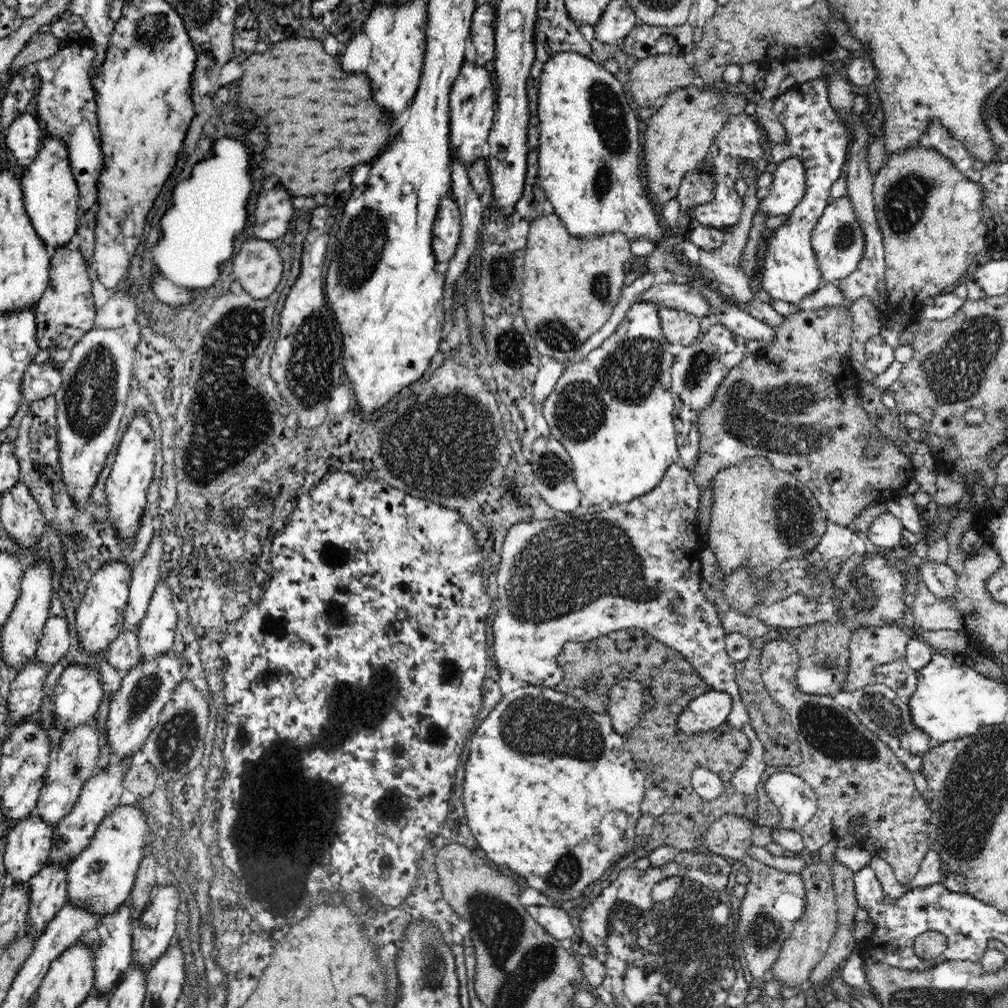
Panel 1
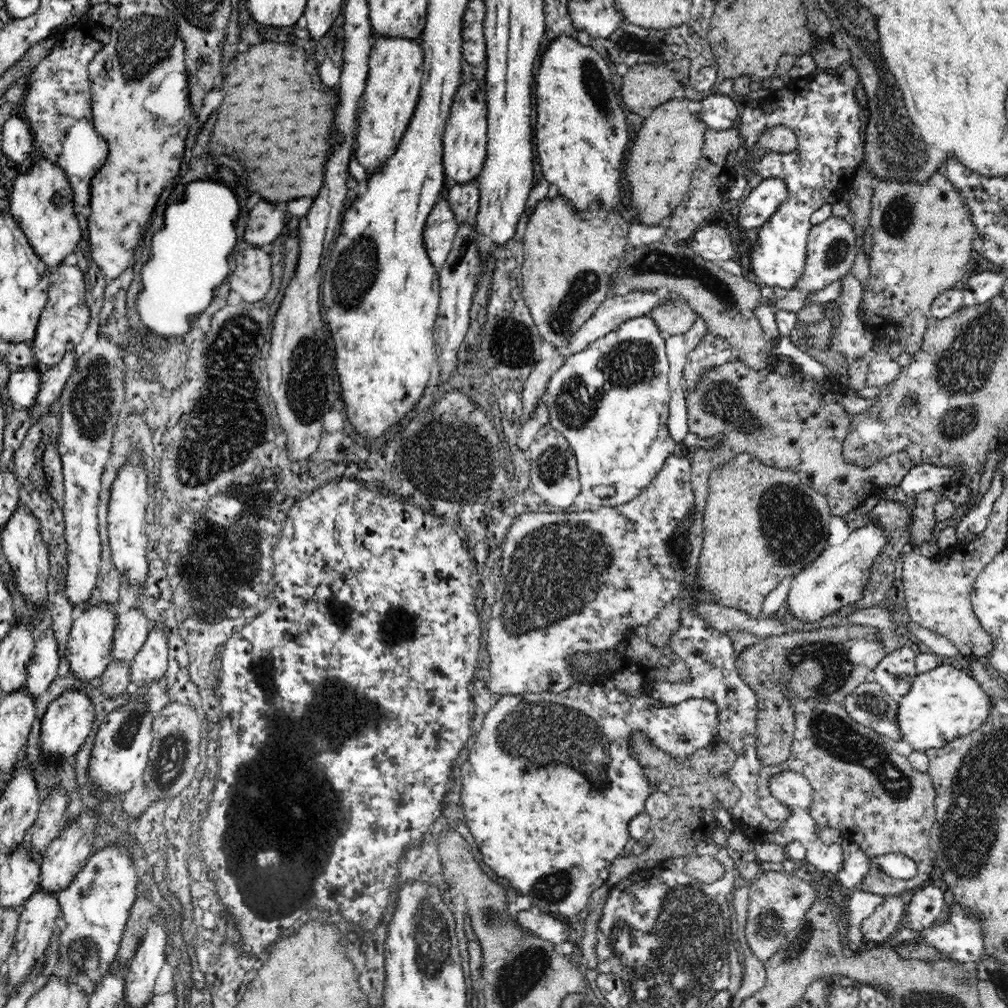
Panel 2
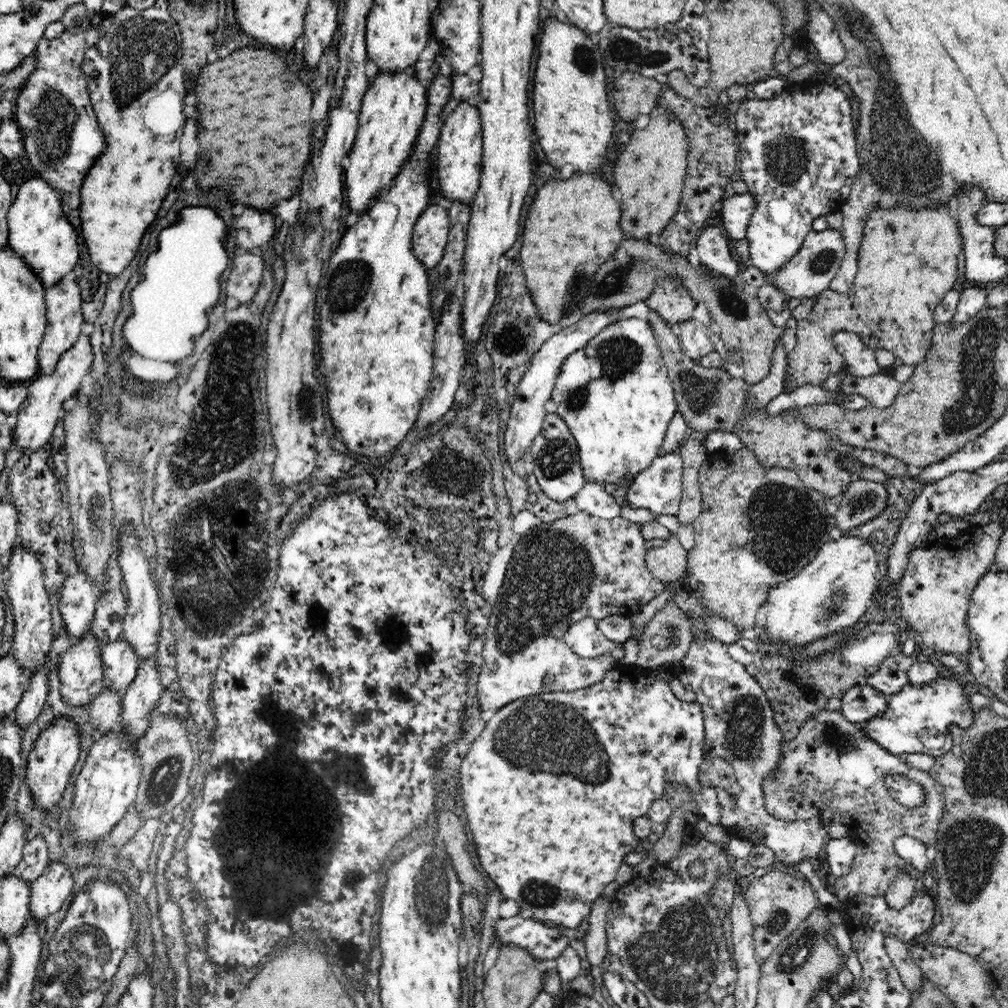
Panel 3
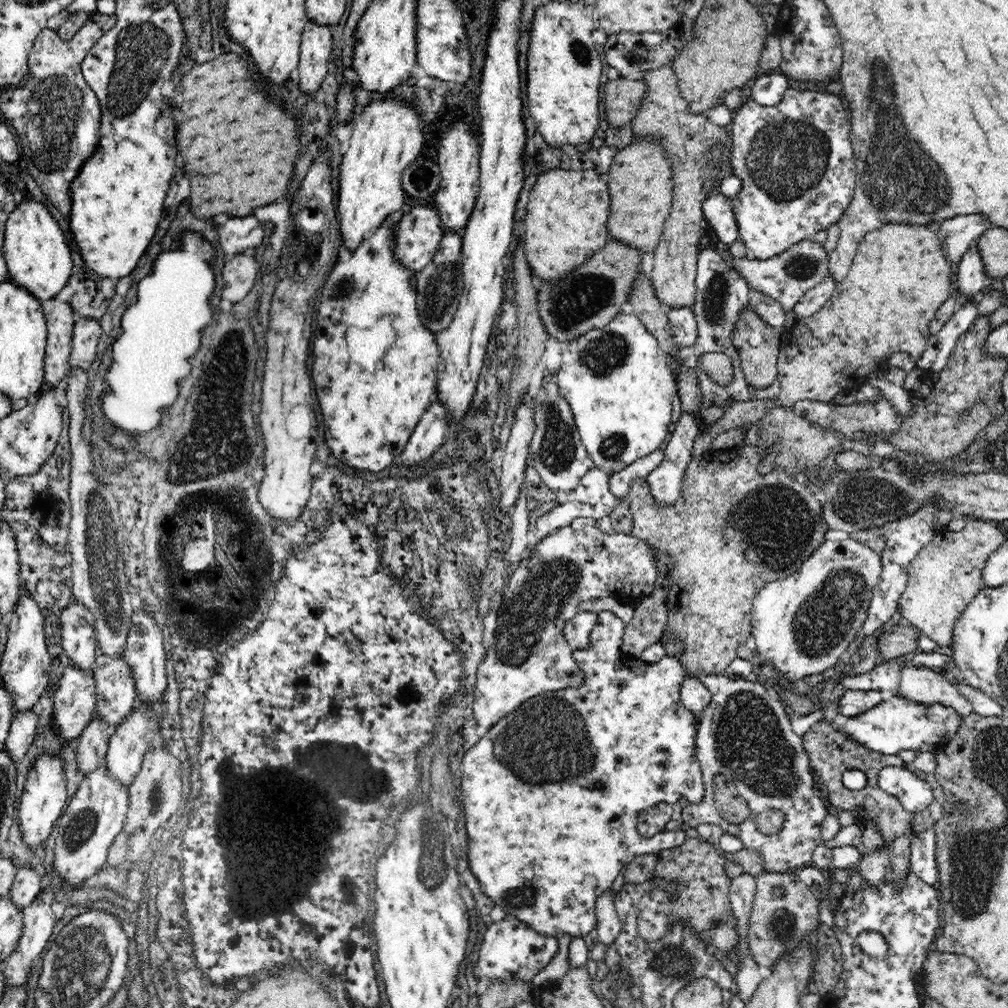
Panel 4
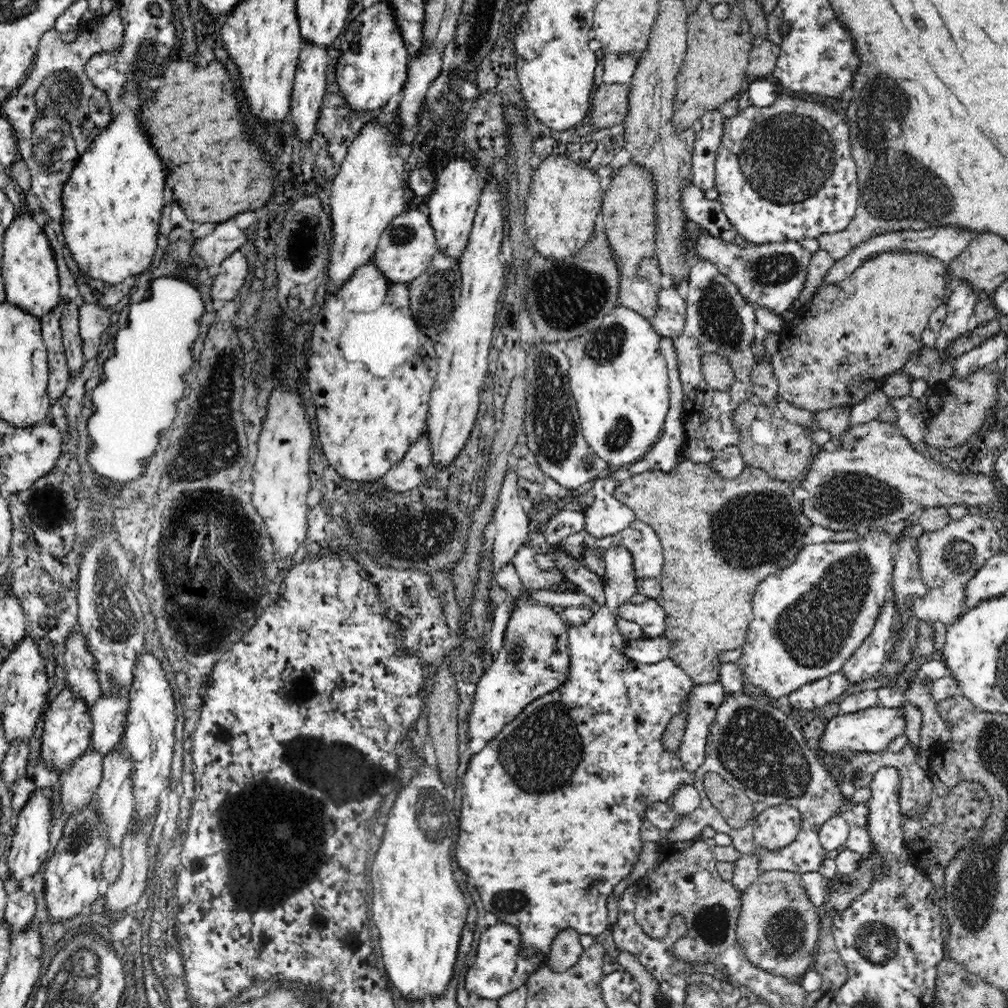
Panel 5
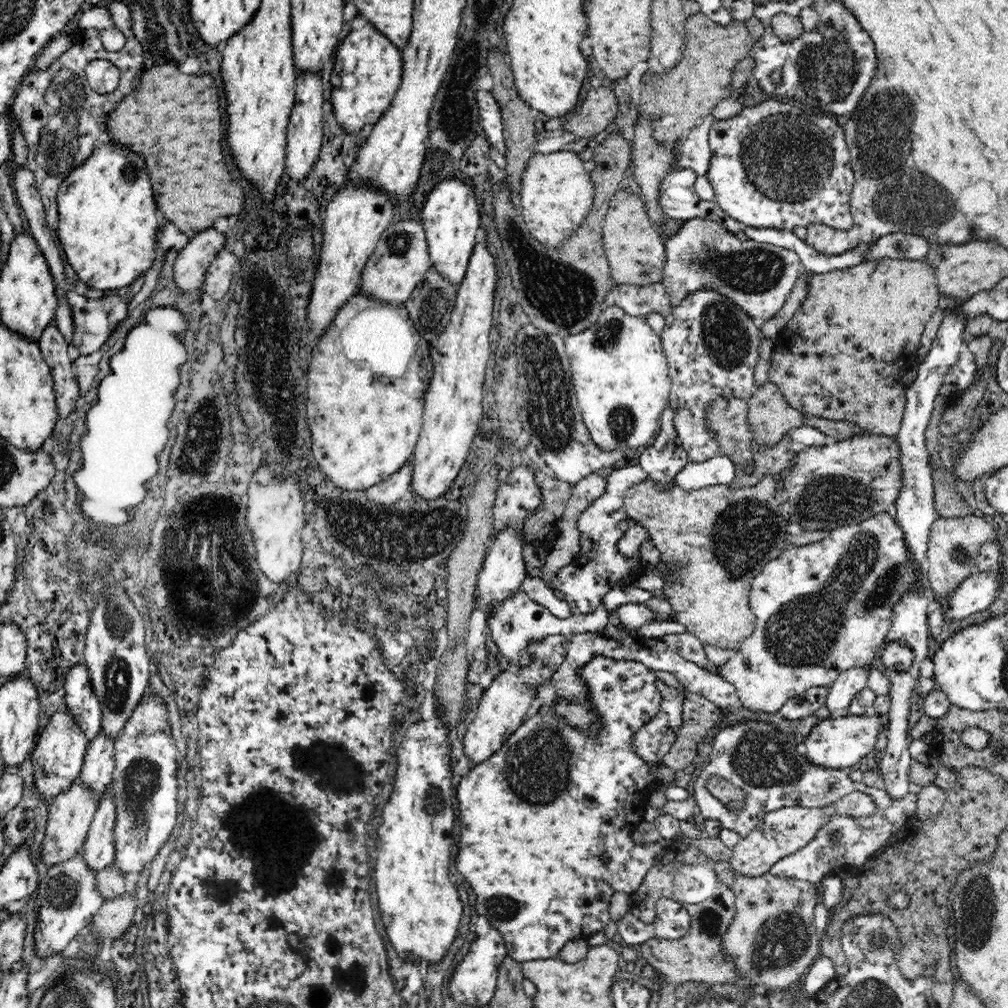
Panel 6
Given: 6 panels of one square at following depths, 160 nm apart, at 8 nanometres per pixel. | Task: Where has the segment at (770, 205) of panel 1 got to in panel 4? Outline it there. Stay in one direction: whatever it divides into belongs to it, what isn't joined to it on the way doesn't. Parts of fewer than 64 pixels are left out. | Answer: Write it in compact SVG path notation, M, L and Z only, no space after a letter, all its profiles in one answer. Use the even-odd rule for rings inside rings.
M722 192L712 194L702 203L702 210L704 218L709 222L708 233L715 233L725 246L730 246L739 239L738 225L730 197L726 197Z

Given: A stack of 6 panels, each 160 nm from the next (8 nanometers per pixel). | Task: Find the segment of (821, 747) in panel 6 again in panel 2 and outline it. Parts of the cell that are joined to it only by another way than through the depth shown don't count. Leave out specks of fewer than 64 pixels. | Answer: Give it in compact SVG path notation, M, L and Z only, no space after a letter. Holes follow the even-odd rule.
M941 660L932 670L917 673L910 690L898 701L896 718L900 737L914 751L923 753L974 732L993 712L992 700L980 683L967 670L948 660Z

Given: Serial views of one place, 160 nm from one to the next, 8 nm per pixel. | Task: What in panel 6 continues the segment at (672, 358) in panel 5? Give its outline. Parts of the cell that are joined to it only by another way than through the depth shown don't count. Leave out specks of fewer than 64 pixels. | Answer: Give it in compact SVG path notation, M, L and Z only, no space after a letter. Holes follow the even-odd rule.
M668 407L660 416L660 433L656 436L654 443L646 447L640 454L639 465L643 469L645 476L650 477L661 490L670 490L674 484L676 474L688 462L688 453L684 445L682 445L678 433L676 433L676 427L674 427L674 411Z

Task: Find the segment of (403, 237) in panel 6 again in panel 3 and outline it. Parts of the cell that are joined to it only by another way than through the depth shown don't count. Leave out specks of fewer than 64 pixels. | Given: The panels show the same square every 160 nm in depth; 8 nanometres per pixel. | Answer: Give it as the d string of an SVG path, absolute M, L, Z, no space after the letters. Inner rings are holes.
M431 204L414 224L412 251L427 269L442 260L450 230L449 212L442 206Z

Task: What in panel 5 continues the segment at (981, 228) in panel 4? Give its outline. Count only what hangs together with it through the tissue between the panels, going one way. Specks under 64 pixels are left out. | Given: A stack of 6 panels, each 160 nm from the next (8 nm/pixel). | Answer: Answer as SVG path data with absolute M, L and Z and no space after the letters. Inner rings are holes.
M952 226L927 228L922 231L894 231L876 235L860 244L860 246L853 248L852 252L848 252L842 260L835 261L833 266L830 267L828 272L823 276L818 290L822 290L822 286L832 286L832 284L836 284L837 281L844 280L844 278L850 276L864 260L868 260L868 258L872 258L872 256L876 256L876 254L883 253L884 251L906 249L910 252L918 251L920 253L928 253L928 255L932 255L946 264L948 261L952 261L973 237L974 234L972 234L972 232L964 232L961 228L952 228Z

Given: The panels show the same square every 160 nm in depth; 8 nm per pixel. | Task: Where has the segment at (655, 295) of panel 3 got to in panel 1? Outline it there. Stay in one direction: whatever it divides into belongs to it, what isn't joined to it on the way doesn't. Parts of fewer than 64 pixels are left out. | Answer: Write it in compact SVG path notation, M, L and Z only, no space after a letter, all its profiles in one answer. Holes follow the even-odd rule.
M670 307L659 308L658 316L667 342L678 342L687 347L697 341L698 334L700 334L699 317L685 310Z

